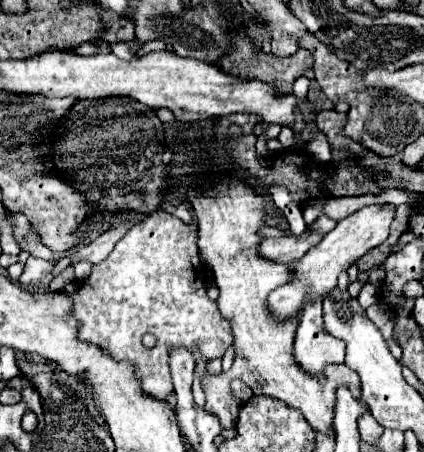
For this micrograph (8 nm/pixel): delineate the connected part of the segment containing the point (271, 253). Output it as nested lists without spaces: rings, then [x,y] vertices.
[[[305,232],[303,236],[279,236],[279,238],[265,238],[259,244],[259,256],[265,260],[273,260],[279,264],[291,264],[293,260],[301,258],[309,248],[313,248],[321,240],[319,234]]]

